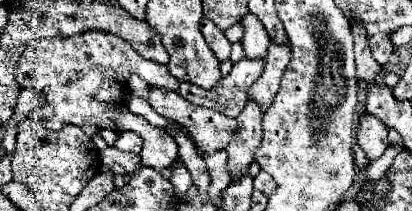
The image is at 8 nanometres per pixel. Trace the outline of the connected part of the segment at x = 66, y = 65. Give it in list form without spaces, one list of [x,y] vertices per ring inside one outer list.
[[[96,30],[72,38],[54,36],[28,42],[28,48],[18,62],[16,82],[20,86],[40,88],[46,94],[48,102],[30,114],[44,128],[60,130],[64,124],[76,124],[88,136],[96,134],[100,128],[112,128],[116,132],[132,130],[144,140],[142,154],[146,152],[146,160],[142,160],[142,164],[154,168],[156,172],[162,172],[178,156],[178,146],[166,130],[152,126],[148,120],[128,110],[124,102],[124,84],[128,82],[128,76],[132,72],[142,76],[150,86],[176,90],[178,80],[174,80],[168,66],[150,62],[142,58],[128,42]]]

